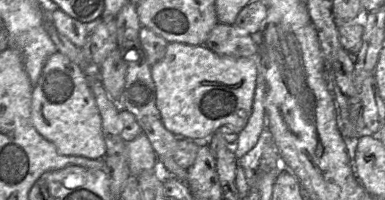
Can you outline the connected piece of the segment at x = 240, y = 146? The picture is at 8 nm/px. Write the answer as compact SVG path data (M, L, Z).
M259 62L251 115L246 126L239 133L236 143L227 144L227 149L232 151L237 159L241 158L257 145L260 133L265 128L265 92L266 80L264 67Z

